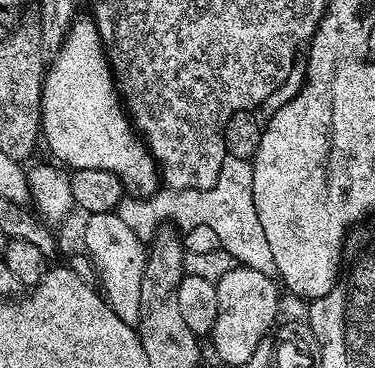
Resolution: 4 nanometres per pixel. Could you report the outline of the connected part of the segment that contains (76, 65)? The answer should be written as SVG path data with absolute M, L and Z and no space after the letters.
M74 18L41 82L44 146L46 143L54 155L52 158L66 168L107 169L107 173L115 173L121 178L121 184L130 196L153 195L159 190L157 161L145 146L144 138L135 130L117 94L99 29L92 18L81 18Z

